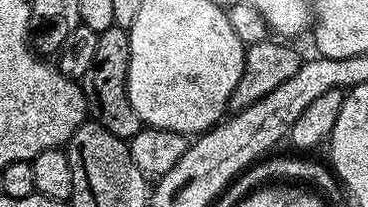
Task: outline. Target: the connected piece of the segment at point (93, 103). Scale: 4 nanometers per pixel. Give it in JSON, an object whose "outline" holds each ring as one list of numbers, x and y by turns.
{"outline":[[110,26,97,36,97,52,93,56,93,64,89,64,89,72,81,79,83,95,87,101,90,117,101,128,113,132,113,136,129,140,143,129,144,124,133,112,133,104,129,104,127,95,127,73,129,72,129,30,126,26]]}

